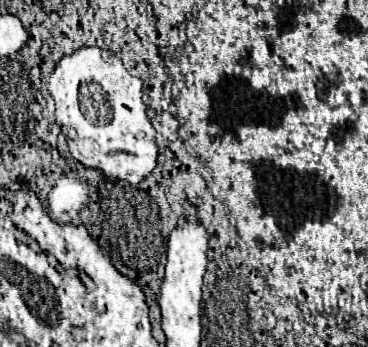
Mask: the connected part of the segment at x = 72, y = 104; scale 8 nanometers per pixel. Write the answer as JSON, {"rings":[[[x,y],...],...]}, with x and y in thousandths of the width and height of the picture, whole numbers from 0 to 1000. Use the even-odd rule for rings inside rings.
{"rings":[[[269,133],[209,138],[149,184],[128,225],[128,254],[149,288],[149,317],[209,317],[149,329],[204,461],[356,530],[378,530],[410,501],[432,438],[421,421],[421,369],[383,288],[389,236],[340,202],[318,156]]]}

